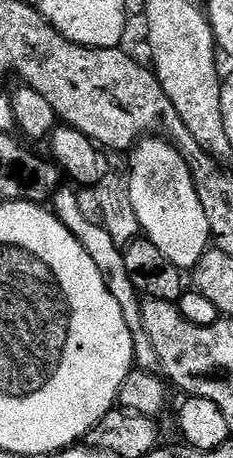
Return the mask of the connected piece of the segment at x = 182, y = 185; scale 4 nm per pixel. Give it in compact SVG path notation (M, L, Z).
M146 137L132 148L127 170L129 188L131 189L131 205L135 205L135 217L139 217L144 238L149 239L171 261L171 265L182 269L192 269L197 266L205 252L211 247L211 232L207 213L203 213L203 205L199 201L197 186L193 180L193 170L189 162L177 152L177 148L166 139Z

